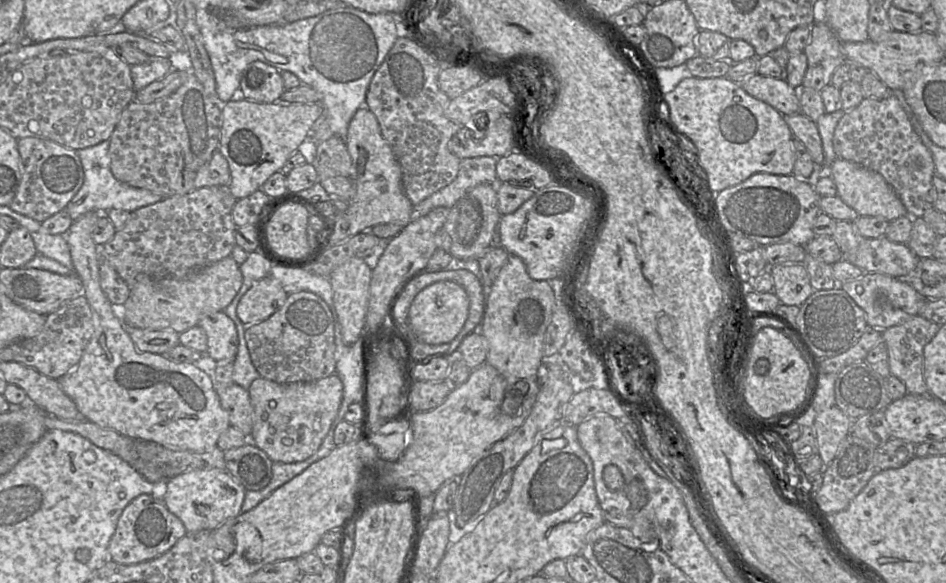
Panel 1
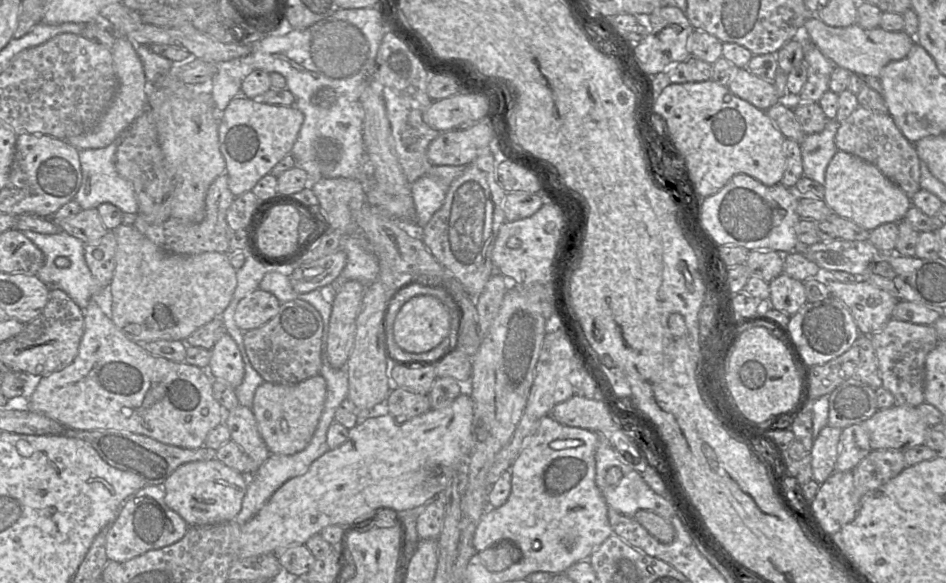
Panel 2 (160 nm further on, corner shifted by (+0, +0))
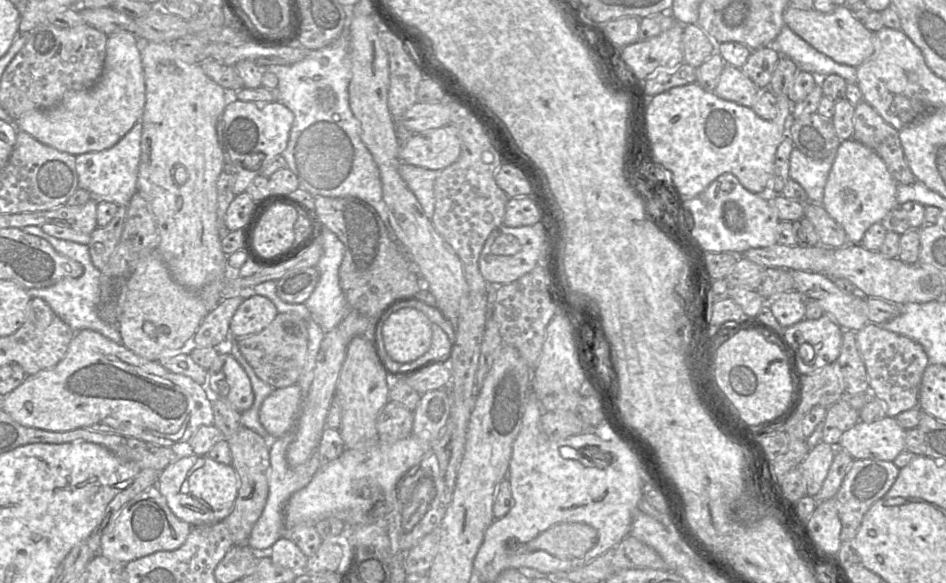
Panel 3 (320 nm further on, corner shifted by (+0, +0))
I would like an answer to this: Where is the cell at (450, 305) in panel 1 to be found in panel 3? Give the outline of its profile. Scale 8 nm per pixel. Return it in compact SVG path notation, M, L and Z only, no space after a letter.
M401 308L383 323L379 334L380 355L386 353L397 363L410 363L424 355L431 345L432 323L428 317L414 308Z

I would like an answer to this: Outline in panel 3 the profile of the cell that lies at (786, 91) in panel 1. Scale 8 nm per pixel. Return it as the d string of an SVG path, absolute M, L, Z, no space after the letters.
M725 65L717 86L714 90L714 93L728 101L735 102L737 104L750 107L752 108L755 100L757 99L758 95L765 89L760 89L750 78L748 78L741 69L736 68L731 65Z

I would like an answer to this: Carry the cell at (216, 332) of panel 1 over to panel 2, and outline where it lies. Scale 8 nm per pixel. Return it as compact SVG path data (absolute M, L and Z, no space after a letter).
M222 332L210 350L211 357L207 371L212 379L227 382L232 388L238 387L244 377L244 364L234 340Z

